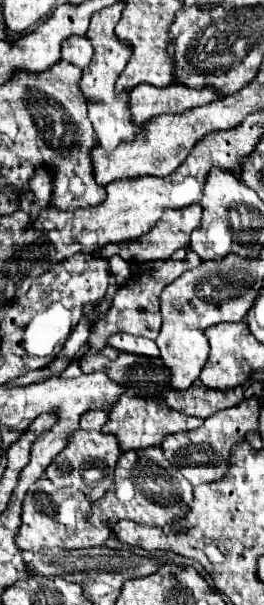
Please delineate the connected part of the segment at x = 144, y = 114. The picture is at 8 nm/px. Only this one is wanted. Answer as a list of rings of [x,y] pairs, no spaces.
[[[172,83],[164,89],[158,89],[154,85],[136,85],[134,91],[130,91],[130,111],[132,111],[132,123],[144,125],[152,117],[164,115],[164,113],[180,113],[188,107],[206,105],[212,103],[212,99],[220,97],[220,91],[214,87],[202,87],[202,89],[190,89],[180,83]]]

